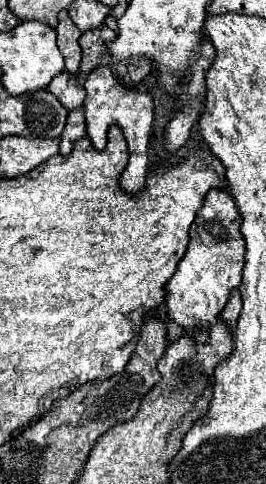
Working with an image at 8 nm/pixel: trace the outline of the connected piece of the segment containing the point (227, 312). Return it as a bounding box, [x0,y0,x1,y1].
[221,287,241,329]

